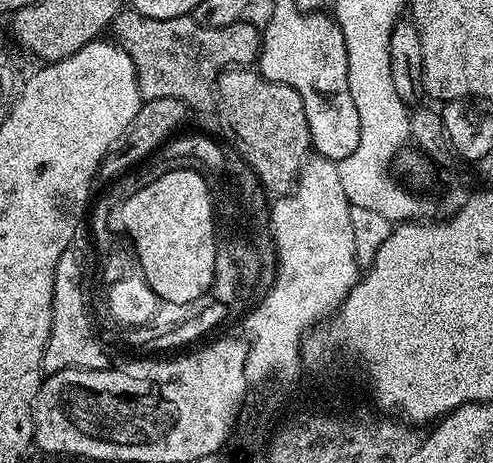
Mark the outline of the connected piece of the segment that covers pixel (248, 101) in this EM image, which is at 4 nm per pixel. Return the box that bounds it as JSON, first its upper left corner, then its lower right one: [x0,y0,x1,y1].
[214,67,312,195]

